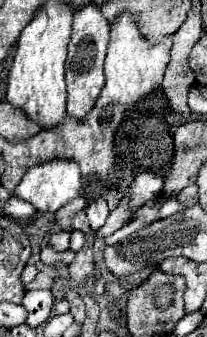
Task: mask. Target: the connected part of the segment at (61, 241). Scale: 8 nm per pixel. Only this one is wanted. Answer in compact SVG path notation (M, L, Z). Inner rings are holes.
M62 230L62 232L54 234L54 236L48 240L48 244L50 244L56 252L66 252L68 246L70 246L70 232Z

